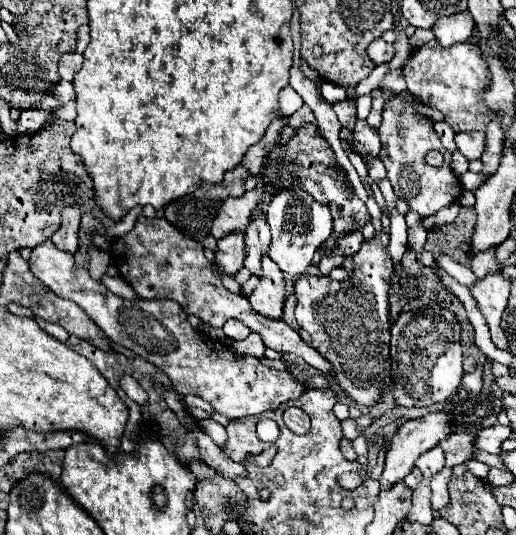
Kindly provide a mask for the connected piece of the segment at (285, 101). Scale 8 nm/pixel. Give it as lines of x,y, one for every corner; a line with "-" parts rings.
286,85
282,91
280,91
280,113
282,115
292,115
294,111
298,111
302,107
302,97
290,87

